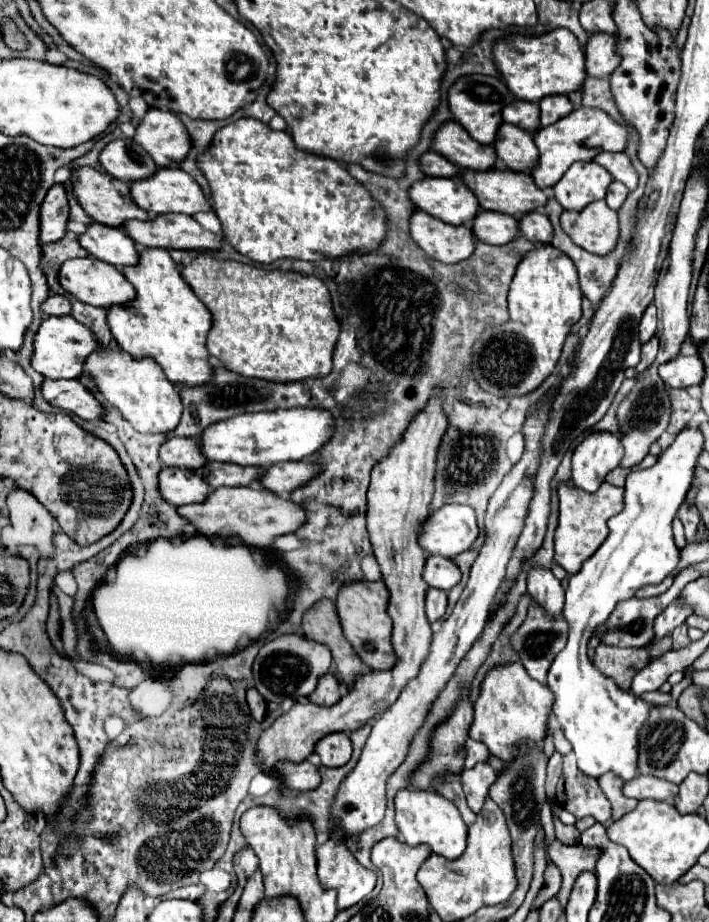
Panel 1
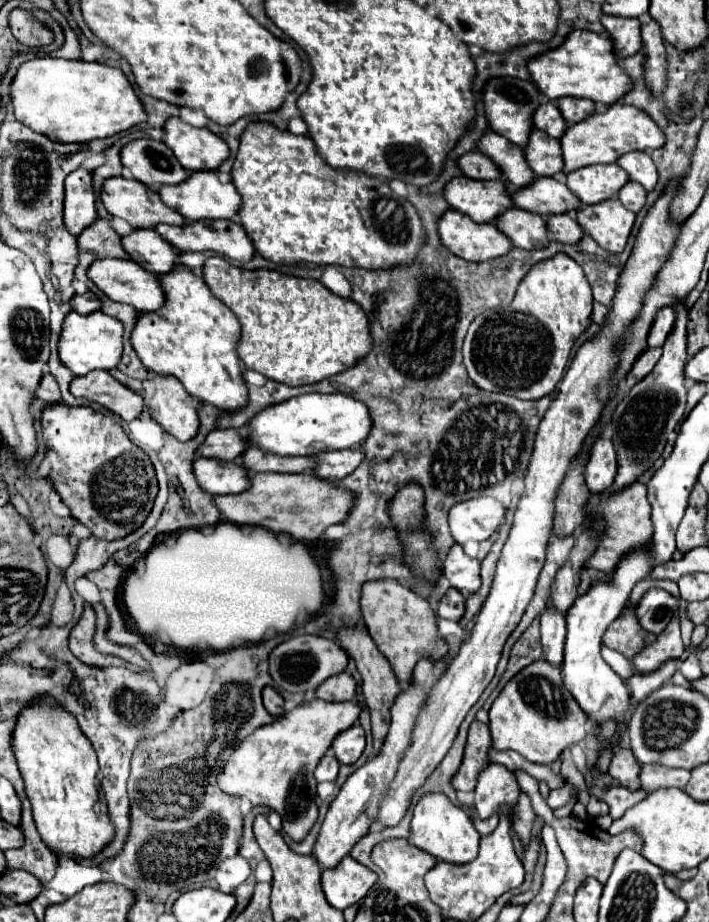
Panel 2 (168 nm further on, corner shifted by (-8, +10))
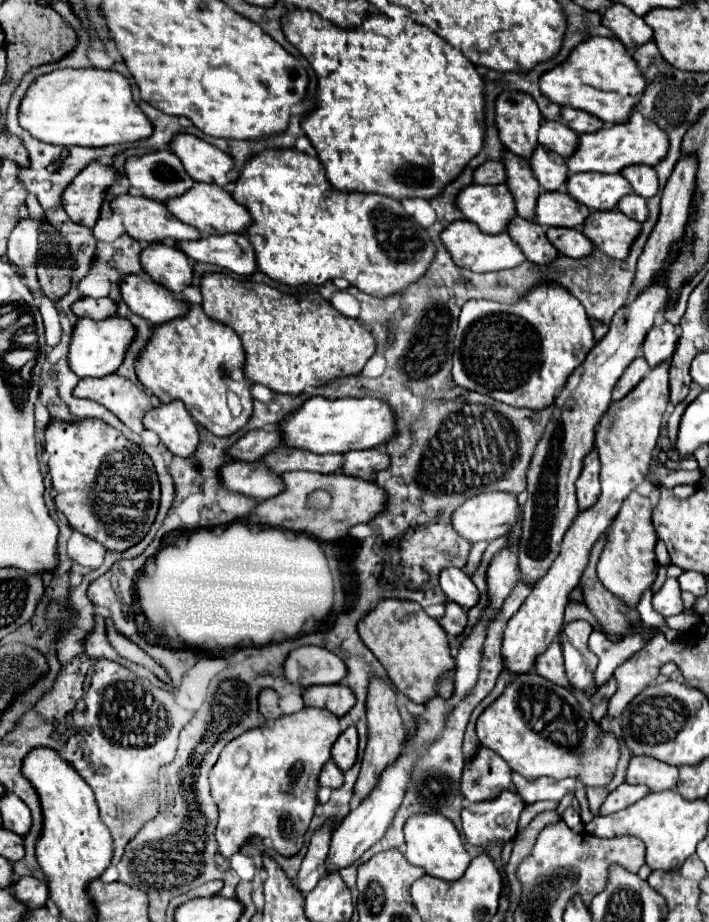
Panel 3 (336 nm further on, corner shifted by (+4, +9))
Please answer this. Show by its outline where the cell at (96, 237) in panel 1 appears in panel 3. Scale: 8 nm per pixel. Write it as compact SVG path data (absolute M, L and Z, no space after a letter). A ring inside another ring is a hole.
M150 242L140 252L142 270L170 292L182 292L192 280L192 266L188 256L164 242Z

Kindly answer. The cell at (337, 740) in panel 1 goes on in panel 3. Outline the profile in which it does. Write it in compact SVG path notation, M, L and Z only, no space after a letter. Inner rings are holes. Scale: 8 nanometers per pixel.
M350 726L332 744L332 760L340 770L348 770L356 762L356 752L358 752L358 734L356 728Z

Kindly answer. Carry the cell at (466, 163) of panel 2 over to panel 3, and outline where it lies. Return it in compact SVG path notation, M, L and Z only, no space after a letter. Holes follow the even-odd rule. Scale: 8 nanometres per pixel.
M488 160L474 170L474 182L476 184L502 184L504 180L506 180L506 174L504 174L502 162Z

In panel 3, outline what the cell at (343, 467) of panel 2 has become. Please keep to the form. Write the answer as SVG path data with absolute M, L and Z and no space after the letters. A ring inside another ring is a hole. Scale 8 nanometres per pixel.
M350 450L344 454L344 464L338 470L340 474L348 474L352 478L362 478L368 480L376 472L388 466L388 454L382 454L380 450Z

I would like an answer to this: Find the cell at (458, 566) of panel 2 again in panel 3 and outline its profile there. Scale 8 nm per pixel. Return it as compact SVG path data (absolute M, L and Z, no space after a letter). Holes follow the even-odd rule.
M444 568L440 572L440 588L448 600L460 604L462 608L470 608L478 602L478 588L460 568Z

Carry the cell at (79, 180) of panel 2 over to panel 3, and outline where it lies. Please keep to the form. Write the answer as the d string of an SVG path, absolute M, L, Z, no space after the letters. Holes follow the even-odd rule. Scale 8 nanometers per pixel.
M90 164L86 166L62 192L62 206L76 224L94 228L104 192L116 180L112 166Z

